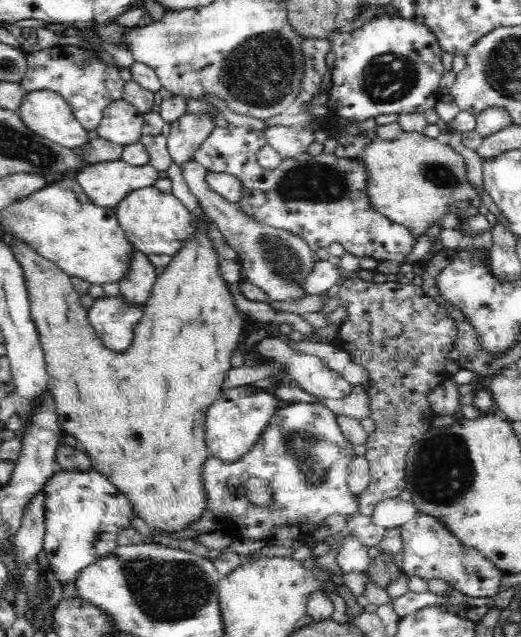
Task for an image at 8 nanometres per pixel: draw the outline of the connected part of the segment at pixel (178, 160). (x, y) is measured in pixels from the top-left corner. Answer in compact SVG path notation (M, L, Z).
M187 112L171 123L167 136L167 149L171 162L182 166L184 162L193 160L193 156L215 129L211 114L192 114Z

